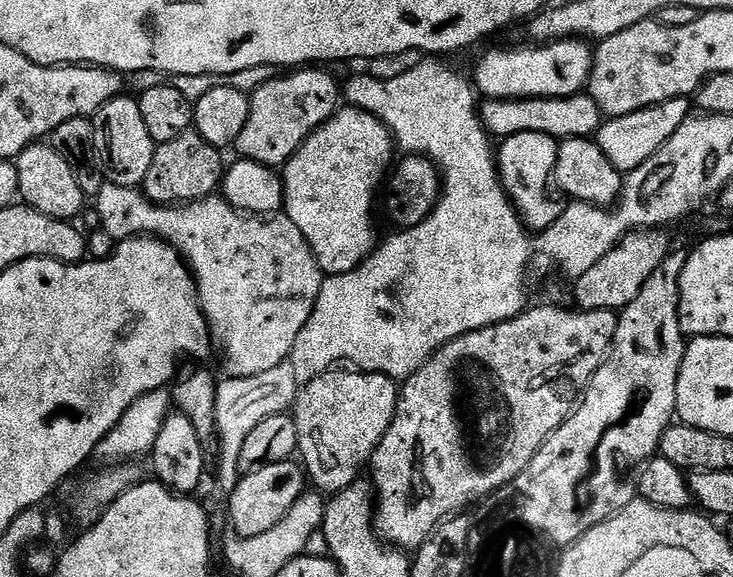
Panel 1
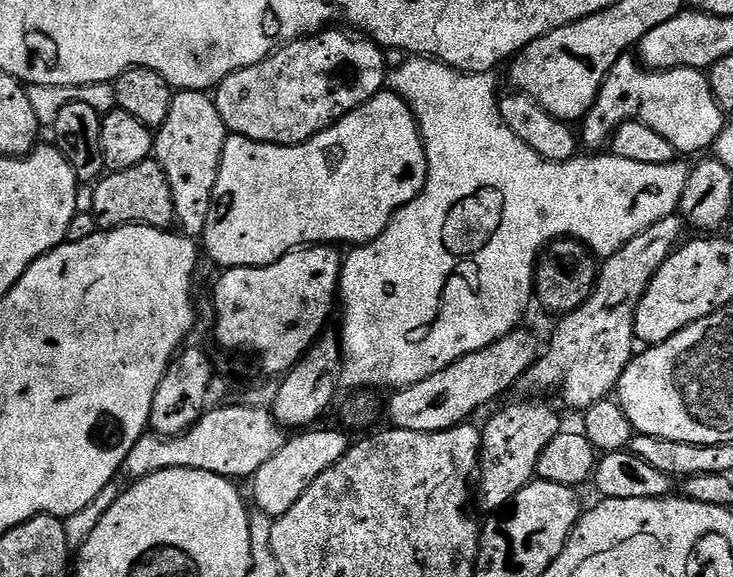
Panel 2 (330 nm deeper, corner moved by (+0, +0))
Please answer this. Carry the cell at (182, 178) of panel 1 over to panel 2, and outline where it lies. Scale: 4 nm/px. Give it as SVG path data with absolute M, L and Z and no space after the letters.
M149 158L138 162L138 166L130 166L130 170L108 172L101 176L94 184L91 214L100 230L121 228L127 224L148 224L152 228L171 229L176 224L176 211L170 182L162 166L155 158Z

